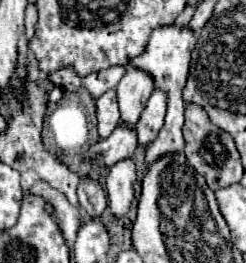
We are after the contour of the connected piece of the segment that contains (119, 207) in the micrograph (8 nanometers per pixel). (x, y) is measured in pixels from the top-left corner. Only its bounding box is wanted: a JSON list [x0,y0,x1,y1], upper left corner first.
[106,159,136,217]

